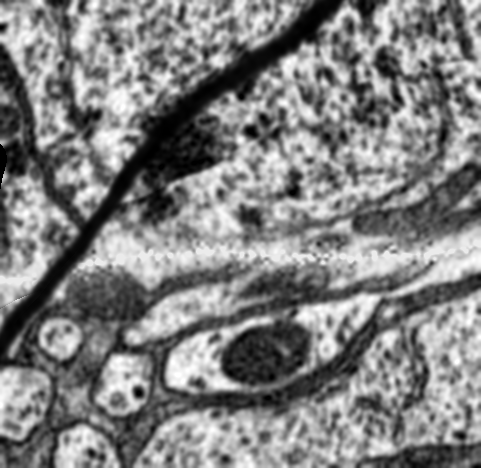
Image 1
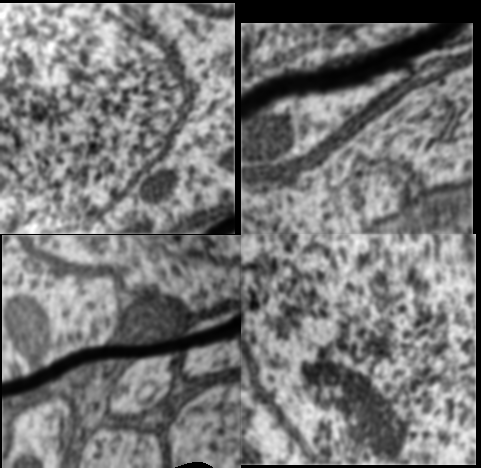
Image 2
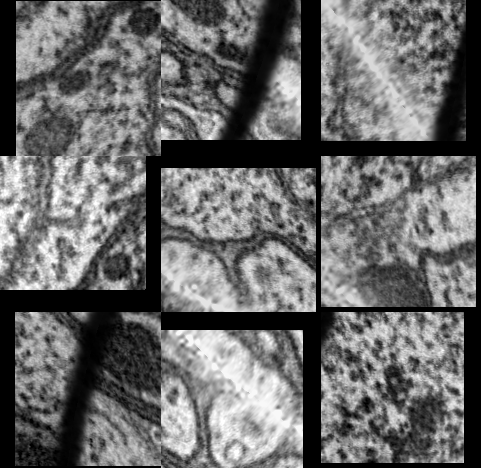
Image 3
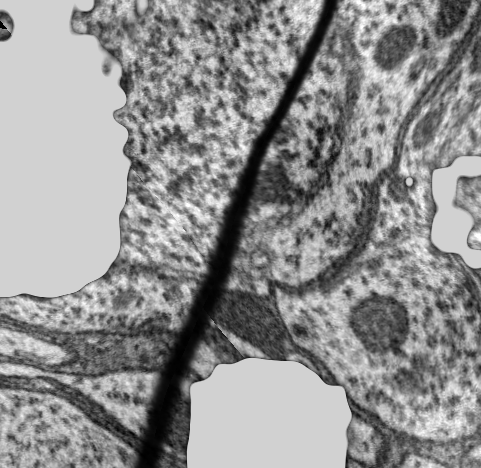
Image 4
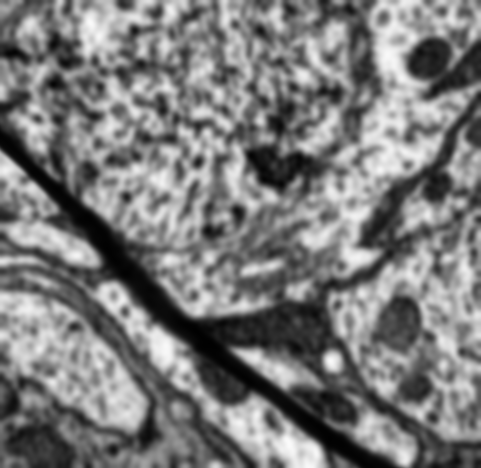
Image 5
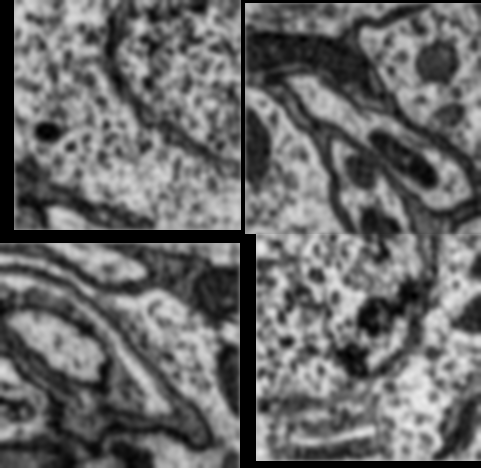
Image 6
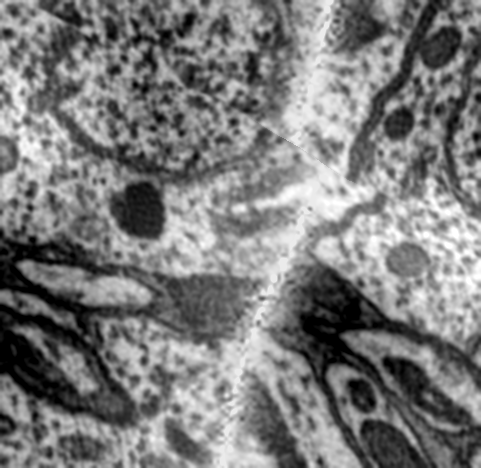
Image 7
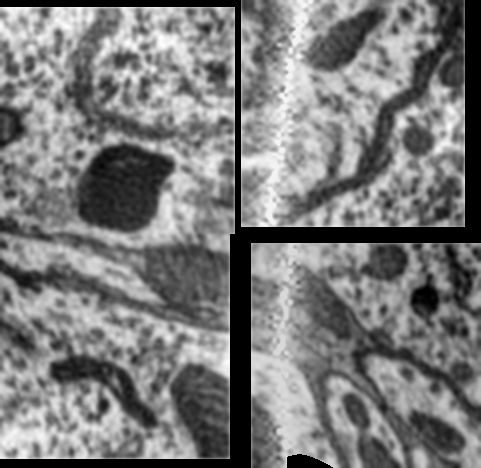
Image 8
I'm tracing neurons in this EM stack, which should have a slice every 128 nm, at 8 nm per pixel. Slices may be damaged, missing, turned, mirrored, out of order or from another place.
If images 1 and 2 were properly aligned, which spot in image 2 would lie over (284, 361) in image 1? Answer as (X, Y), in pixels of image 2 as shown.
(282, 144)

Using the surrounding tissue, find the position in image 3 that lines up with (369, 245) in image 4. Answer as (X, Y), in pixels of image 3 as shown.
(73, 66)

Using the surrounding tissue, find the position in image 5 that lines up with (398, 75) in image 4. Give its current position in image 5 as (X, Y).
(442, 88)

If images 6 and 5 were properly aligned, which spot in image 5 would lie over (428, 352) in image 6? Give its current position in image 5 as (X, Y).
(345, 145)

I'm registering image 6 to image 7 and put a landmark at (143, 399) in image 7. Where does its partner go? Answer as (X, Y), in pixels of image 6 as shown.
(156, 380)

